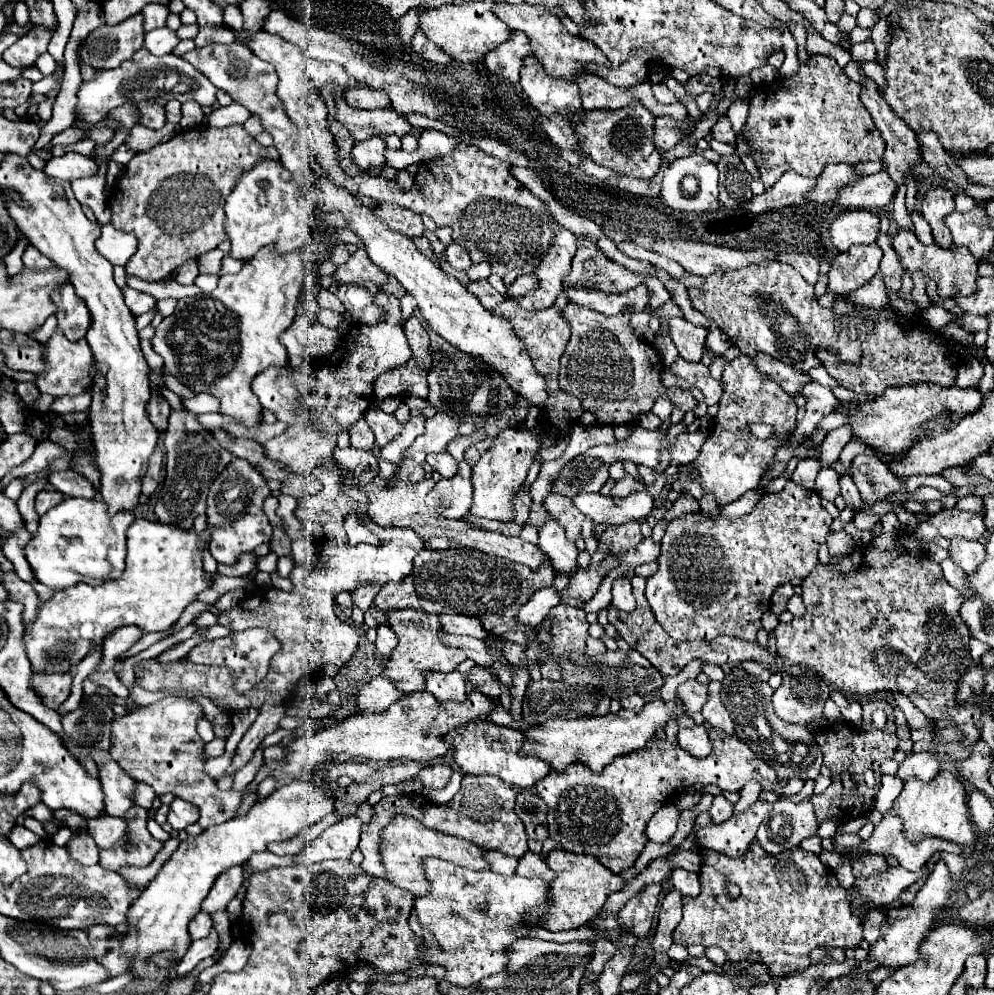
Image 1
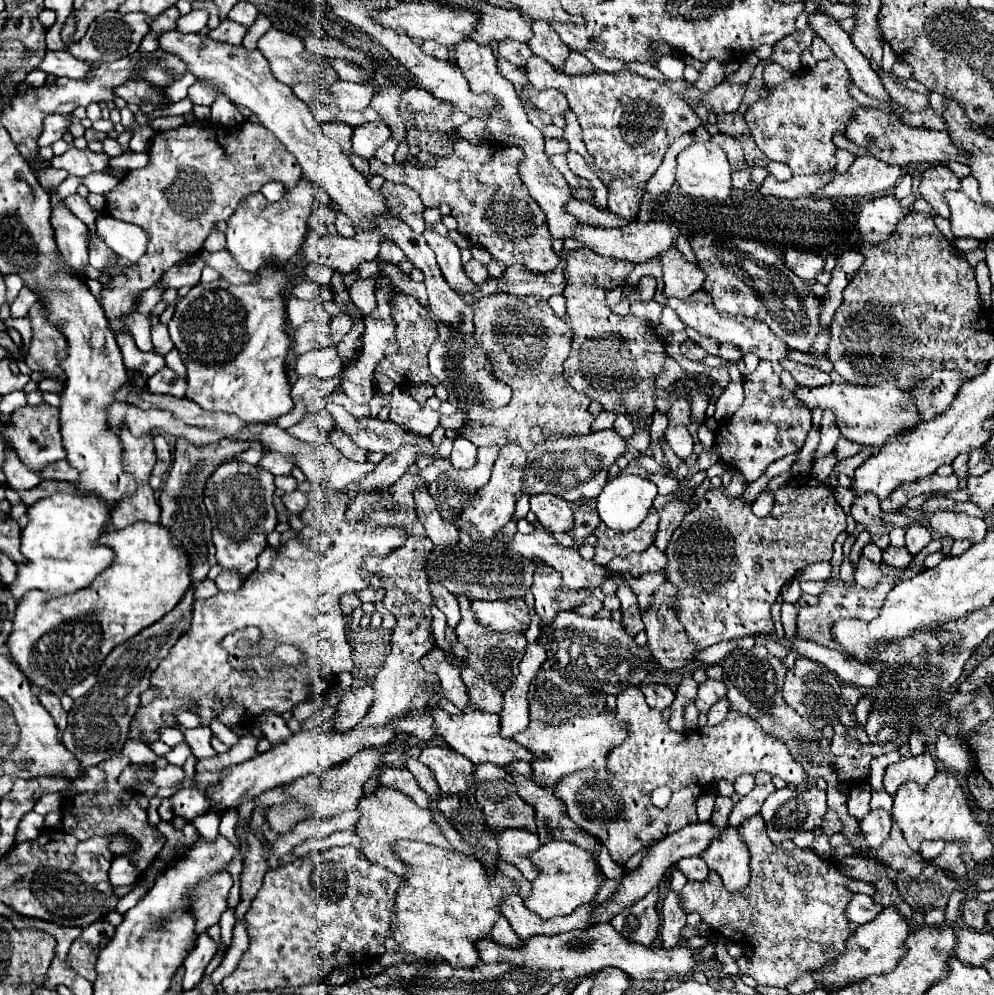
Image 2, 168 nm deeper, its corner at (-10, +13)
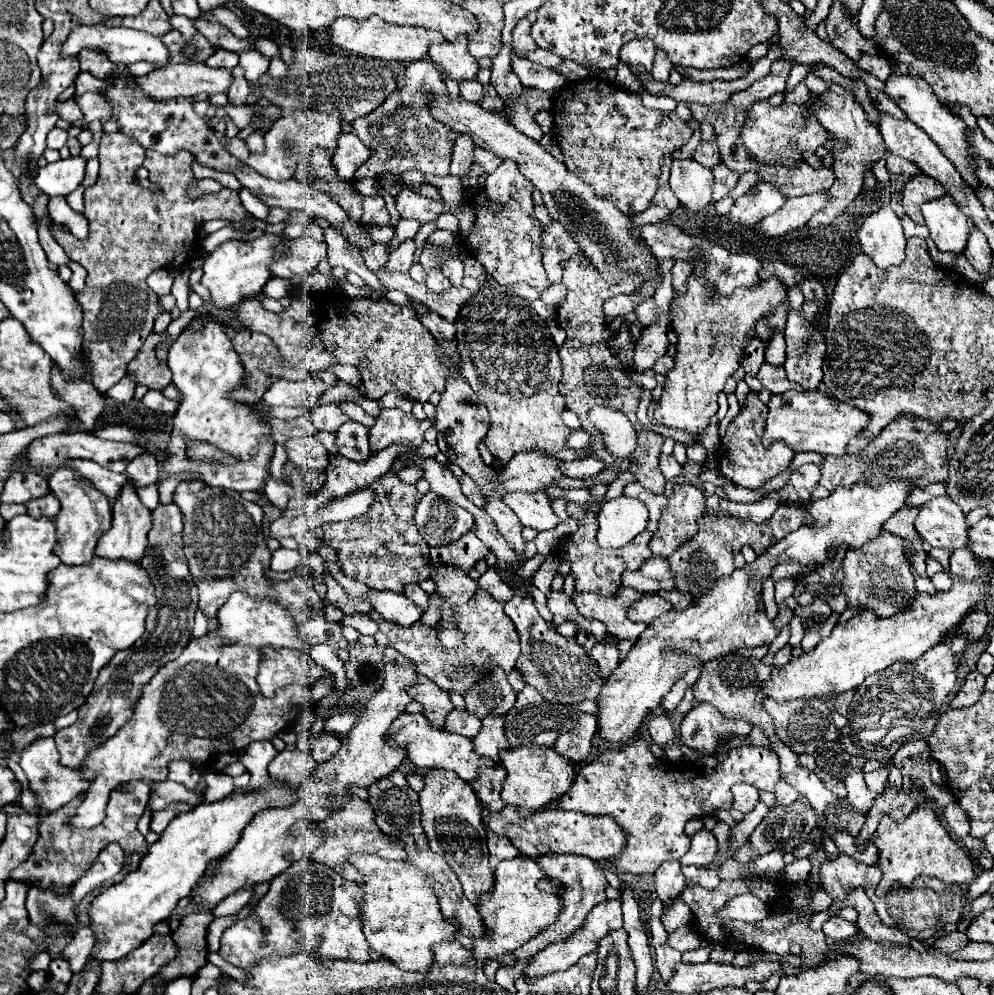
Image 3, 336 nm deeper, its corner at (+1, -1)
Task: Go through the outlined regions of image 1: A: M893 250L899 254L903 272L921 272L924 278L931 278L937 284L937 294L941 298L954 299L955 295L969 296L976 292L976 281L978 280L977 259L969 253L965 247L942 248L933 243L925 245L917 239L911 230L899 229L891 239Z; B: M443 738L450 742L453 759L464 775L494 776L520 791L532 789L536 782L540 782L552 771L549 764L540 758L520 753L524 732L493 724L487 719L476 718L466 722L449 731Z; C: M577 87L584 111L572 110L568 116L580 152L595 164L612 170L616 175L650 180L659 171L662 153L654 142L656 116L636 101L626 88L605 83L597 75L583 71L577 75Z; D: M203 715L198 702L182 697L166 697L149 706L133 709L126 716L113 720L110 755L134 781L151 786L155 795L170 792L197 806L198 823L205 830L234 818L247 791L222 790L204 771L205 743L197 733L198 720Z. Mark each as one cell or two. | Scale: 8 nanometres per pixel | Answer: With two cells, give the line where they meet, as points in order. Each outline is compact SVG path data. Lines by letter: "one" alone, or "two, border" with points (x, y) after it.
A: one
B: one
C: two, border (635, 101), (632, 100), (626, 105), (617, 108), (584, 109)
D: one

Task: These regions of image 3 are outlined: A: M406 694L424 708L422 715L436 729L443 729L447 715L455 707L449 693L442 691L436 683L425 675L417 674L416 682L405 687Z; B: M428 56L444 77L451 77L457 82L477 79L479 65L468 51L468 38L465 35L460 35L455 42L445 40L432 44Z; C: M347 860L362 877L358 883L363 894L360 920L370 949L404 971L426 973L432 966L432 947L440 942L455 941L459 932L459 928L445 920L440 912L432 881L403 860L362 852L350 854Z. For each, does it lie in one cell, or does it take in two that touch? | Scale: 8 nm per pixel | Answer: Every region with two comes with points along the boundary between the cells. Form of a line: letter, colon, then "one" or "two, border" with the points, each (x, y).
A: one
B: one
C: one

